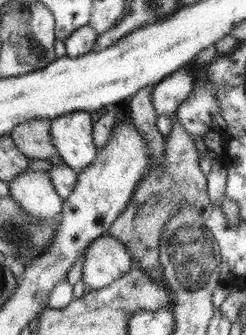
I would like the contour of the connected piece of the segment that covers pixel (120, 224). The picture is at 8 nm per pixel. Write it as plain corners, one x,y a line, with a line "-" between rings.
175,115
172,116
172,128
165,139
164,157
161,166
144,176
126,205
124,212
108,227
107,234
117,238
133,256
134,267
143,270
152,280
164,286
164,269
158,261
158,244
164,230
164,224
174,212
184,206
205,209
210,205
206,175
199,168
198,150
192,134
182,128

